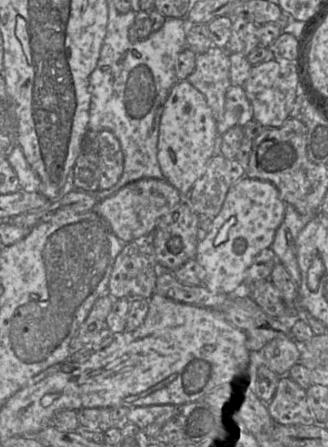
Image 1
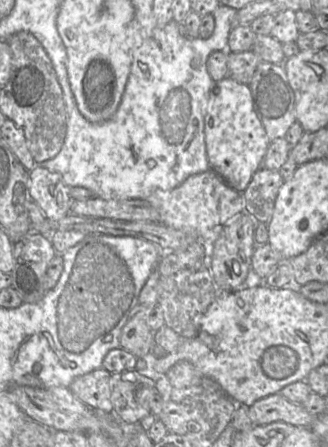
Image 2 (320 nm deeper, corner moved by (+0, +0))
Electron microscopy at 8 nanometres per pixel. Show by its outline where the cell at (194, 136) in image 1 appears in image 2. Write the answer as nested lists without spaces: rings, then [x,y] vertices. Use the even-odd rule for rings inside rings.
[[[226,77],[215,82],[204,118],[204,134],[211,170],[233,189],[243,192],[254,173],[261,168],[270,139],[255,110],[248,84]]]

